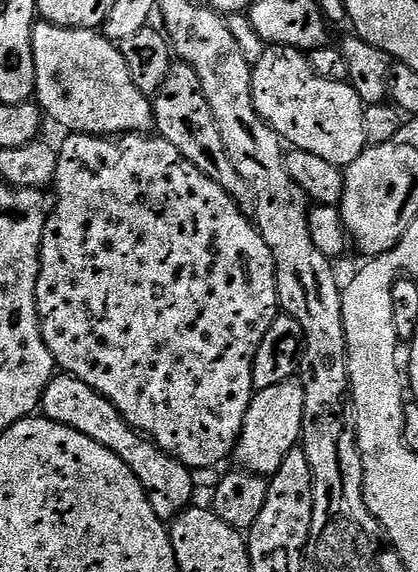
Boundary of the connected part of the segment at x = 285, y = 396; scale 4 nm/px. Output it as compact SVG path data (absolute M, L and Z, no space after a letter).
M294 378L287 382L278 382L276 386L267 386L262 392L254 391L253 400L247 406L247 414L243 418L241 433L237 435L235 460L246 472L254 472L256 476L271 478L283 466L283 458L291 454L291 450L298 447L301 439L301 427L303 426L303 382L300 378Z

